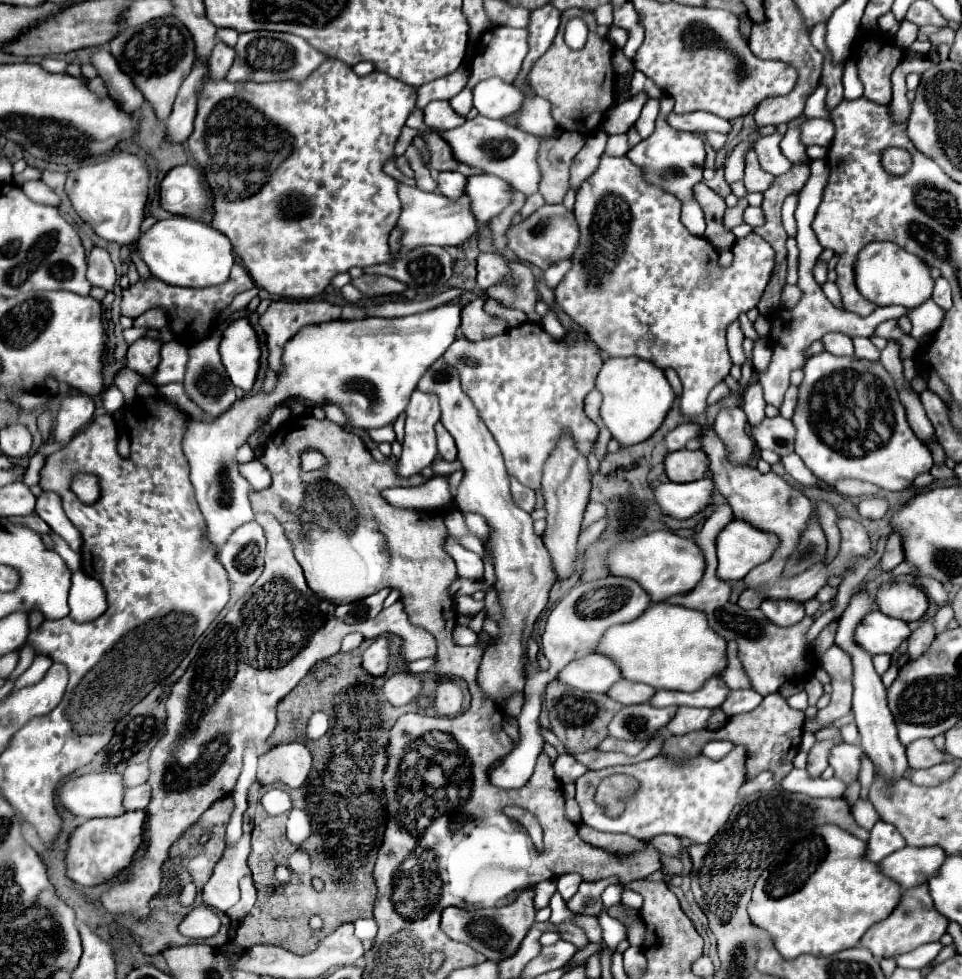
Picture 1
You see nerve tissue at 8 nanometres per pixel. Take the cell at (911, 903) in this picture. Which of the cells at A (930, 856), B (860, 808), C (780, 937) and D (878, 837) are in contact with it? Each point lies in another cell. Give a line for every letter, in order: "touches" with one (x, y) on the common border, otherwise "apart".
A: touches (915, 886)
B: apart
C: touches (882, 918)
D: apart

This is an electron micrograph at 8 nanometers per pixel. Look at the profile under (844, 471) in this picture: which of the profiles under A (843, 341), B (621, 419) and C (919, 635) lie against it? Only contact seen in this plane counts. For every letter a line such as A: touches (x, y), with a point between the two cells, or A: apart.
A: touches (837, 355)
B: apart
C: apart

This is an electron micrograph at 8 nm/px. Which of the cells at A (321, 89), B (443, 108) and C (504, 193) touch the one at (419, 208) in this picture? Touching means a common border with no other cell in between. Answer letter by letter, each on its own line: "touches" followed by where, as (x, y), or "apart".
A: touches (400, 203)
B: apart
C: touches (472, 210)

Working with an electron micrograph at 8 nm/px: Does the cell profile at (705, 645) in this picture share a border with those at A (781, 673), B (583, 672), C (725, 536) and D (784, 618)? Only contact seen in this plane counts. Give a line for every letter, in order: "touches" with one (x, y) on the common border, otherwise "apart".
A: touches (705, 614)
B: touches (613, 660)
C: apart
D: apart

